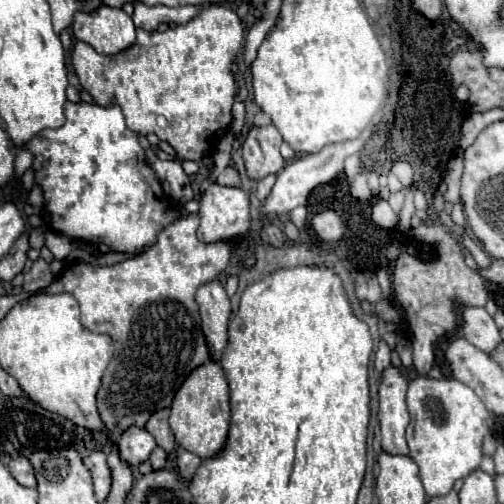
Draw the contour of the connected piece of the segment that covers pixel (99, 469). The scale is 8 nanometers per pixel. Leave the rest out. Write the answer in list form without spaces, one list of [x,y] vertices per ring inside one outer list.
[[[92,452],[90,456],[84,458],[84,464],[94,478],[94,492],[96,492],[98,502],[104,502],[108,492],[110,492],[110,482],[112,482],[110,468],[106,464],[106,454],[104,452]]]

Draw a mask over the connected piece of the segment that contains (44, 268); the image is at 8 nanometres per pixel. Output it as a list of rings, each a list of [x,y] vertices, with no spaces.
[[[38,258],[32,268],[24,274],[24,290],[28,292],[40,292],[54,280],[54,274],[50,270],[50,264],[46,264],[42,258]]]

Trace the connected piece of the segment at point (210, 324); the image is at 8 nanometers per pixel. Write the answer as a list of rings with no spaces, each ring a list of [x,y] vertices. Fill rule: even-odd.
[[[214,280],[200,286],[200,290],[196,292],[196,302],[200,308],[202,332],[210,348],[210,356],[218,362],[224,356],[228,344],[228,324],[232,314],[230,298],[224,292],[224,286]]]

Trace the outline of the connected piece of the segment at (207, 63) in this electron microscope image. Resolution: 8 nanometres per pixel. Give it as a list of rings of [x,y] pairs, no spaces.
[[[208,4],[200,10],[200,14],[196,18],[192,18],[188,24],[182,24],[182,26],[174,26],[174,28],[168,28],[164,32],[146,32],[146,30],[136,30],[136,42],[118,52],[118,54],[112,54],[112,56],[106,56],[106,54],[98,54],[92,46],[84,44],[84,42],[76,42],[74,48],[72,48],[72,66],[74,66],[74,72],[82,84],[82,88],[96,100],[96,104],[100,106],[120,106],[122,108],[122,114],[126,118],[126,126],[138,134],[156,134],[160,140],[168,142],[174,150],[176,150],[176,158],[178,160],[196,160],[200,162],[202,158],[214,154],[214,146],[220,142],[220,138],[226,134],[226,130],[230,128],[232,124],[232,104],[234,104],[234,90],[236,90],[236,84],[234,84],[234,76],[232,76],[232,60],[236,58],[238,50],[242,48],[242,40],[244,40],[244,28],[242,28],[242,20],[238,18],[238,14],[234,12],[234,8],[230,6],[224,6],[224,4]]]

